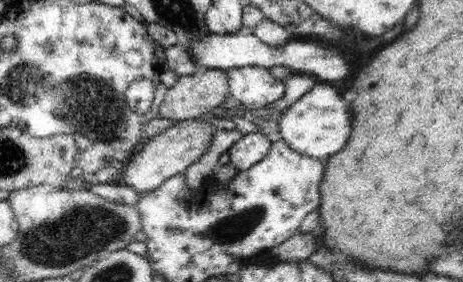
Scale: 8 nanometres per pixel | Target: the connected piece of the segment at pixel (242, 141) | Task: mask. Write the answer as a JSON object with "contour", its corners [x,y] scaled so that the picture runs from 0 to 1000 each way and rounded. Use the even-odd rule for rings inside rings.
{"contour":[[[566,472],[529,475],[490,532],[495,578],[516,606],[542,596],[581,546],[585,511],[587,496]]]}

